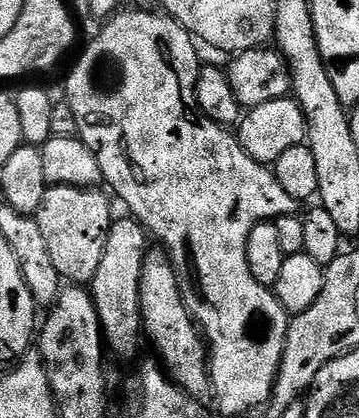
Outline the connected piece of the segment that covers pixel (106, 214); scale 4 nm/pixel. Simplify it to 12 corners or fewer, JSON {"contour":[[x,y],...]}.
{"contour":[[47,186],[36,218],[67,284],[100,269],[102,189]]}

